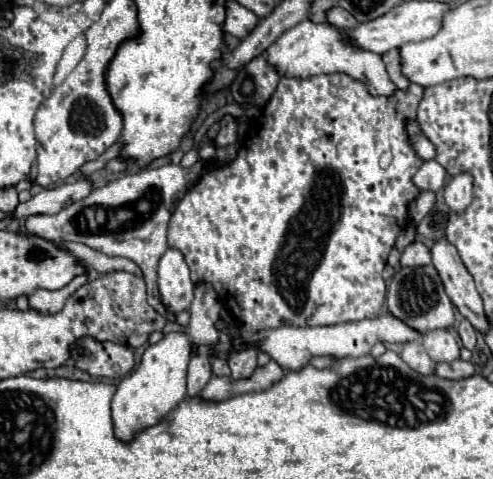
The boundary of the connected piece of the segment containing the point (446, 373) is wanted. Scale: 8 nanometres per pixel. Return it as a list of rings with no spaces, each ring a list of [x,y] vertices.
[[[455,360],[455,362],[441,362],[437,364],[437,372],[439,378],[447,378],[447,380],[461,380],[461,378],[469,378],[475,374],[475,366],[471,362],[465,360]]]

